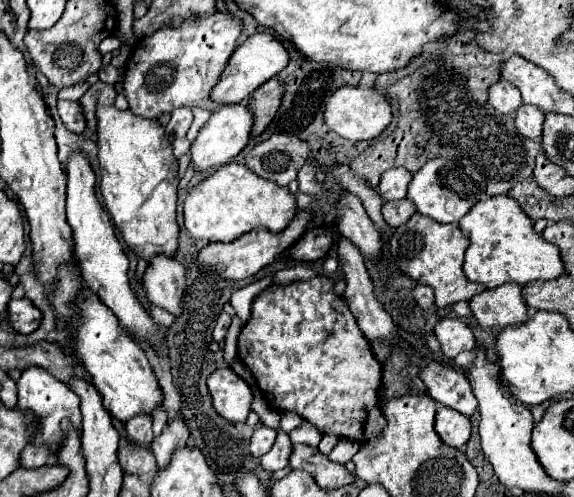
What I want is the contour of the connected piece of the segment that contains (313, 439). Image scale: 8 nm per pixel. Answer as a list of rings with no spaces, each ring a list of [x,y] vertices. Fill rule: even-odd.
[[[302,422],[298,428],[290,432],[290,438],[294,444],[308,444],[308,446],[318,446],[322,440],[322,434],[316,430],[312,424]]]

